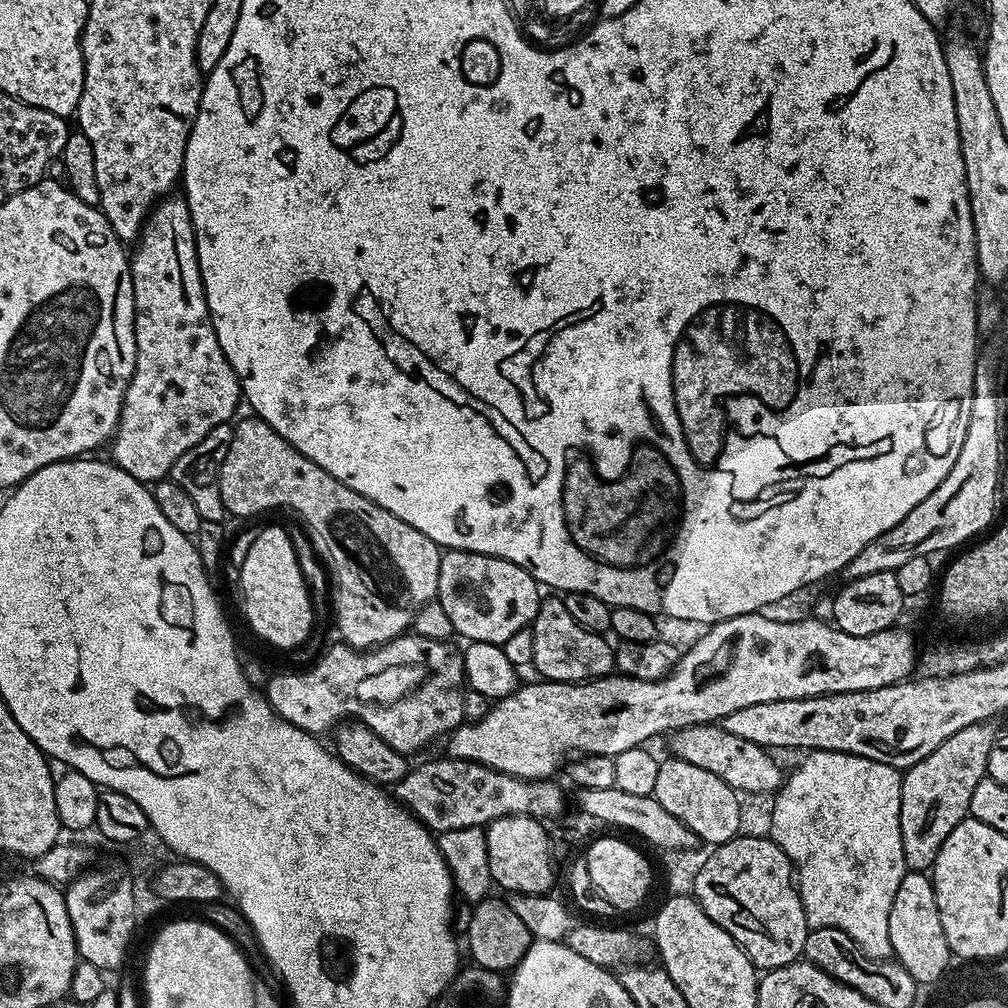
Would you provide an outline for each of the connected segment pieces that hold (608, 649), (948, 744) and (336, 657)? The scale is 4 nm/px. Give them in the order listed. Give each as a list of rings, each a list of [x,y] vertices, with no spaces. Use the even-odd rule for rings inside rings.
[[[559,595],[552,596],[549,600],[548,597],[541,599],[540,609],[530,627],[534,636],[532,664],[541,672],[544,680],[560,680],[563,684],[570,684],[586,680],[599,680],[601,676],[609,675],[613,671],[613,645],[608,645],[601,633],[591,632],[578,626],[578,622],[574,622],[574,618],[570,618],[570,613],[567,612],[564,601]]]
[[[991,723],[966,726],[958,734],[950,734],[934,754],[926,754],[922,762],[907,769],[902,776],[902,854],[911,871],[927,873],[942,850],[942,842],[950,838],[950,830],[968,816],[970,798],[978,782],[988,775],[990,750],[996,745],[998,732]]]
[[[405,634],[396,640],[381,644],[379,648],[369,648],[367,650],[357,650],[348,647],[343,642],[336,642],[336,645],[313,668],[308,668],[305,672],[280,672],[278,674],[276,672],[272,674],[269,678],[266,695],[272,709],[286,722],[290,722],[290,726],[298,726],[298,730],[306,730],[313,734],[321,734],[320,732],[331,733],[336,725],[341,723],[345,718],[355,718],[360,723],[370,726],[370,730],[374,730],[374,734],[378,734],[394,750],[405,754],[413,754],[412,752],[420,752],[423,748],[430,747],[435,740],[443,741],[449,732],[453,732],[455,728],[465,723],[464,694],[466,691],[466,681],[464,677],[463,655],[459,647],[456,649],[451,648],[452,646],[446,640],[422,638],[415,634]]]

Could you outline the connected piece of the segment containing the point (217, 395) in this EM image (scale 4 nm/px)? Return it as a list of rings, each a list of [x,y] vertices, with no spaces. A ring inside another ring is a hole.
[[[169,194],[156,201],[155,208],[149,212],[148,219],[144,221],[144,229],[135,241],[134,247],[136,247],[136,253],[134,251],[131,253],[130,263],[132,265],[132,285],[134,286],[134,306],[136,307],[136,365],[124,395],[124,405],[120,411],[116,435],[110,441],[110,449],[112,448],[110,460],[122,470],[126,470],[126,474],[130,474],[135,480],[159,482],[171,473],[174,462],[178,462],[178,458],[182,458],[182,454],[186,454],[186,450],[190,450],[190,446],[198,446],[198,442],[202,442],[202,438],[206,438],[206,434],[210,434],[210,430],[214,426],[227,424],[237,415],[237,413],[235,414],[236,407],[242,404],[242,393],[239,378],[234,374],[226,354],[222,354],[222,346],[218,346],[218,334],[214,330],[212,316],[208,313],[206,294],[202,286],[202,274],[196,253],[196,231],[192,229],[188,201],[184,199],[183,195]]]

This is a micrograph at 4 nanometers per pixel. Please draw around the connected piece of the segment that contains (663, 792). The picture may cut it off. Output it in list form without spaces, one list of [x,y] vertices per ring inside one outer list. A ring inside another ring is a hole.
[[[675,758],[660,760],[658,782],[654,782],[652,795],[663,808],[670,810],[678,822],[682,822],[693,832],[697,841],[708,843],[708,846],[725,844],[741,831],[742,821],[739,818],[740,796],[718,774],[710,774],[710,770],[702,770],[698,766],[690,766],[690,762],[682,762]]]

